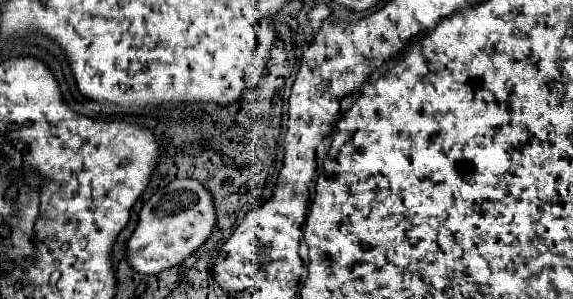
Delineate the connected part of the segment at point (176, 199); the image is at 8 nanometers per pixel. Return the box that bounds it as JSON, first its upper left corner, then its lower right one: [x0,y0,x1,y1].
[125,179,215,275]

